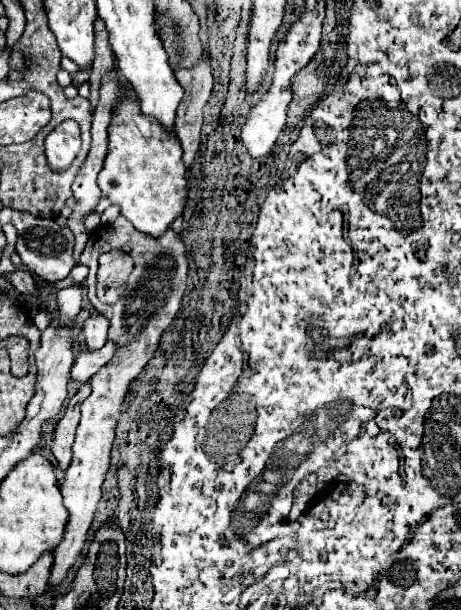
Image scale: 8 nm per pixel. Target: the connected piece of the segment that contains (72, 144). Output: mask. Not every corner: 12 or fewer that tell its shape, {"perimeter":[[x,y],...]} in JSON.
{"perimeter":[[59,123],[45,139],[51,169],[67,169],[81,147],[79,125]]}

